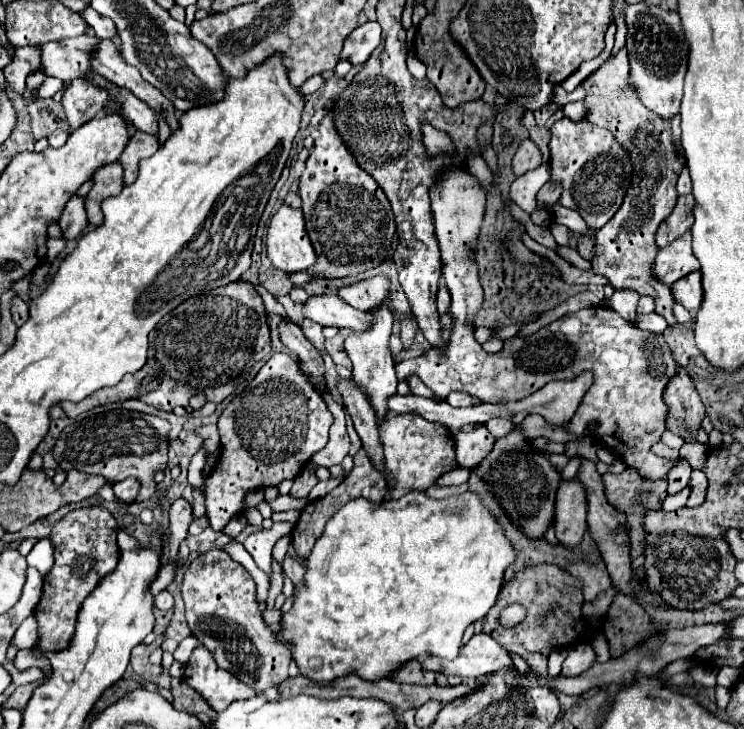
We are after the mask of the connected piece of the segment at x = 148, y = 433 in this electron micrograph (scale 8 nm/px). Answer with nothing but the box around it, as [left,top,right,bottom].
[53,409,169,501]

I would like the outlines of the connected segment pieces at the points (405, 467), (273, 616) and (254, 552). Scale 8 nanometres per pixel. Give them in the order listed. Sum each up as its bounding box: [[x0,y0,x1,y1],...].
[[379,413,459,499],[263,609,281,631],[243,522,293,573]]

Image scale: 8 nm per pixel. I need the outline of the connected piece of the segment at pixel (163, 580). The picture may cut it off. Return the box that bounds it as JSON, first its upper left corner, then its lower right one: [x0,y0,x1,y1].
[151,562,177,596]

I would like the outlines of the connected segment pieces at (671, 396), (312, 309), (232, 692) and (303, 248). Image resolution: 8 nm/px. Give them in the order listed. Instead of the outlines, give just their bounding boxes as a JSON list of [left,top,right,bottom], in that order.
[[663,367,705,441],[303,295,371,331],[183,645,255,711],[265,205,315,273]]

